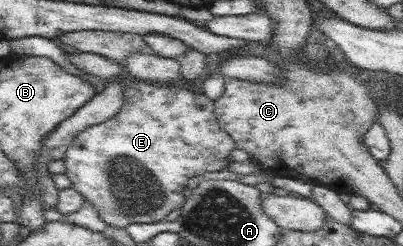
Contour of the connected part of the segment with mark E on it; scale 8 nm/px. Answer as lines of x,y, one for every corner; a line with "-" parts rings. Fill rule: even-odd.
141,80
127,84
121,110
113,118
78,133
67,148
64,173
108,225
127,228
131,223
164,220
171,211
185,204
183,190
189,178
228,168
235,142
221,129
214,113
214,100
199,91
199,84
193,87
182,81
157,84

